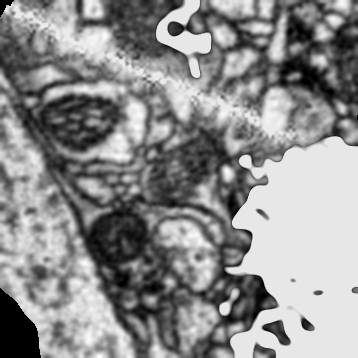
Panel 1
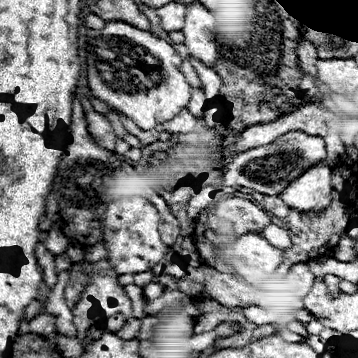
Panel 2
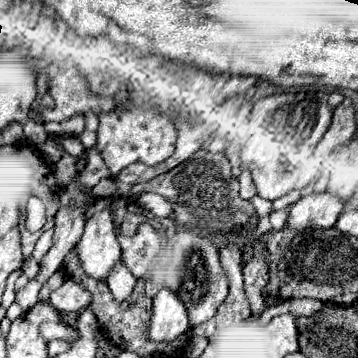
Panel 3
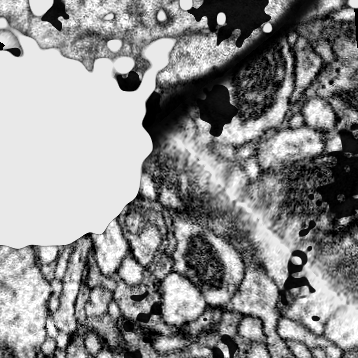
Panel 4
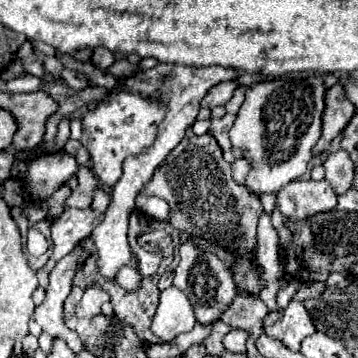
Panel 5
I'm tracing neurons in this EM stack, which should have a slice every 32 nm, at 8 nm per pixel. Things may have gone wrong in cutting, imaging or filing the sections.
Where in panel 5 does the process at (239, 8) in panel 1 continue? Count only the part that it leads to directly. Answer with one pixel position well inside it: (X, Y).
(294, 327)

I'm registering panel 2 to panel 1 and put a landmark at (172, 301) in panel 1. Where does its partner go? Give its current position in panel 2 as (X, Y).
(93, 267)

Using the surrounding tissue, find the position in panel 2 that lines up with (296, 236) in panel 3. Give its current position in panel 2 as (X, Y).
(228, 57)

